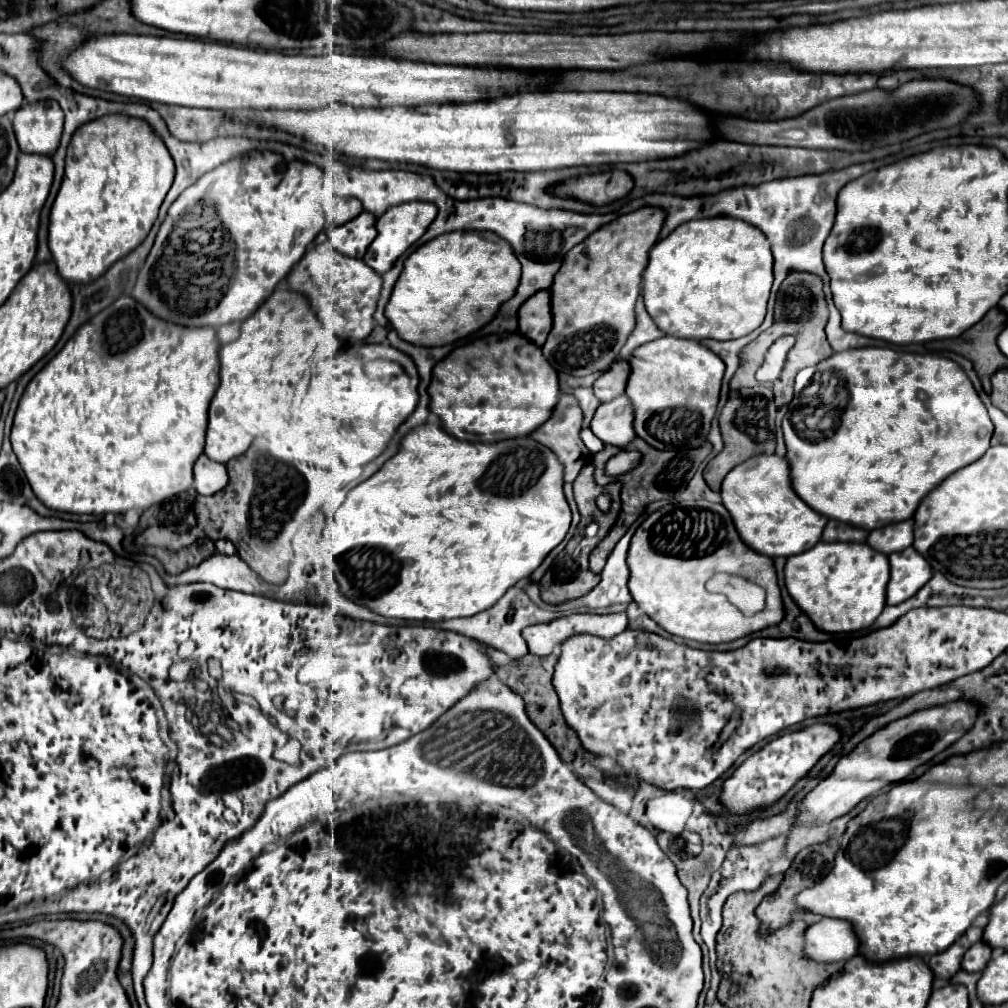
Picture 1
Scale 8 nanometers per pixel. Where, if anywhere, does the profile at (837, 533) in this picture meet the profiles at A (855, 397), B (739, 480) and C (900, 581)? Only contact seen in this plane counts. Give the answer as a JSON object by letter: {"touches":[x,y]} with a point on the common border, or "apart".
{"A":{"touches":[849,523]},"B":{"touches":[823,529]},"C":"apart"}

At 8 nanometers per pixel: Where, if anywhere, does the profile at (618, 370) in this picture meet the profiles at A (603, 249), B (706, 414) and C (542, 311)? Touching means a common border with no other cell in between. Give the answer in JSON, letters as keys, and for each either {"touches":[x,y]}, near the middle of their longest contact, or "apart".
{"A":{"touches":[609,366]},"B":{"touches":[629,375]},"C":"apart"}

